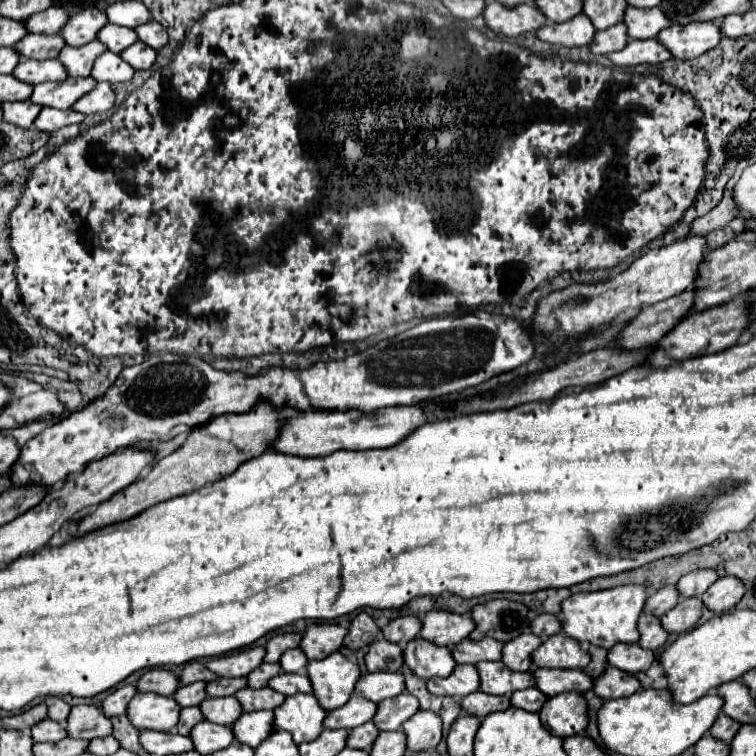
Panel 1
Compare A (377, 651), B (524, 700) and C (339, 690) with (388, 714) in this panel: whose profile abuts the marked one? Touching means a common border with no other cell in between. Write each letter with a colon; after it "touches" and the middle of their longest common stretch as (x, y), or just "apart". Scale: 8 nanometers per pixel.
A: apart
B: apart
C: apart

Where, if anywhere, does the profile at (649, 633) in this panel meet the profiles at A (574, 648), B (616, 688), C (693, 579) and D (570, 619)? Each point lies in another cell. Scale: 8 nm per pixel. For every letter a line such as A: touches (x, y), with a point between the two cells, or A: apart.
A: apart
B: apart
C: apart
D: touches (637, 629)

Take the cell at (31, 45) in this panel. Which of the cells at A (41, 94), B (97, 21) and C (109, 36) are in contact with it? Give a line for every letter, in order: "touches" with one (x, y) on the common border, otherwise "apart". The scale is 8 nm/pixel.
A: apart
B: touches (63, 39)
C: apart

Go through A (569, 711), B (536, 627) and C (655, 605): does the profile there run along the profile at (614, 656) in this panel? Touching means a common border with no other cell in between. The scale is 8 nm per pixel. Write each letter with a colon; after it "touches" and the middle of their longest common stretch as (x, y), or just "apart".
A: apart
B: apart
C: apart

